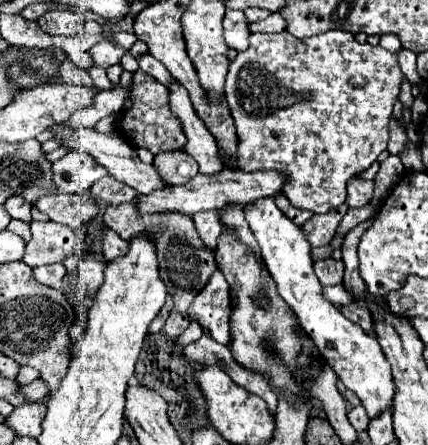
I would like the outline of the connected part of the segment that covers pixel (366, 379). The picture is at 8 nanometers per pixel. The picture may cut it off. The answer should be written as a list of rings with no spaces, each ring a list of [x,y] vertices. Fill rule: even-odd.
[[[261,197],[257,201],[251,201],[251,203],[243,205],[243,211],[245,211],[245,219],[259,243],[261,257],[263,257],[271,277],[277,283],[279,295],[287,301],[287,305],[291,305],[303,331],[315,343],[321,357],[333,367],[333,371],[345,383],[345,387],[357,393],[357,397],[361,399],[369,417],[375,417],[383,409],[389,409],[391,397],[393,397],[393,387],[395,387],[393,379],[391,379],[391,367],[389,367],[387,359],[383,357],[383,351],[381,351],[379,343],[375,341],[375,337],[365,333],[353,321],[345,319],[345,315],[323,297],[319,279],[313,273],[311,245],[305,239],[301,227],[297,227],[275,205],[275,197]]]

